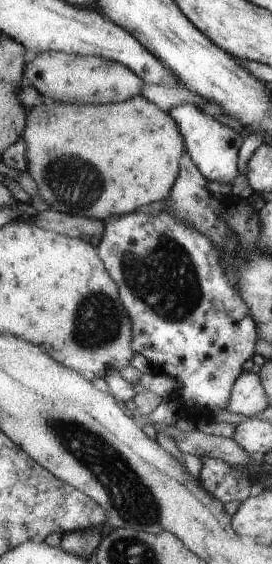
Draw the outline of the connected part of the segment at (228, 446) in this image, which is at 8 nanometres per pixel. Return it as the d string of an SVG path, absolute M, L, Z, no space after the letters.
M175 425L170 429L176 446L183 454L191 453L201 459L217 458L232 466L247 466L251 463L252 455L237 444L233 438L205 434L197 428L193 433L179 433Z

